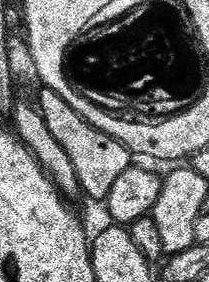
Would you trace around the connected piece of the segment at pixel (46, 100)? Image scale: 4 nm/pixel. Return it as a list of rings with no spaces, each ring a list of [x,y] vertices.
[[[40,87],[38,91],[39,113],[45,118],[45,126],[49,126],[53,138],[57,138],[57,143],[64,148],[65,154],[69,154],[73,170],[77,170],[82,195],[99,202],[106,201],[109,190],[113,190],[114,184],[121,179],[121,174],[133,167],[131,152],[124,144],[117,142],[117,138],[111,133],[85,122],[85,118],[81,118],[81,114],[77,114],[77,110],[69,106],[68,97],[62,91],[45,87]]]

